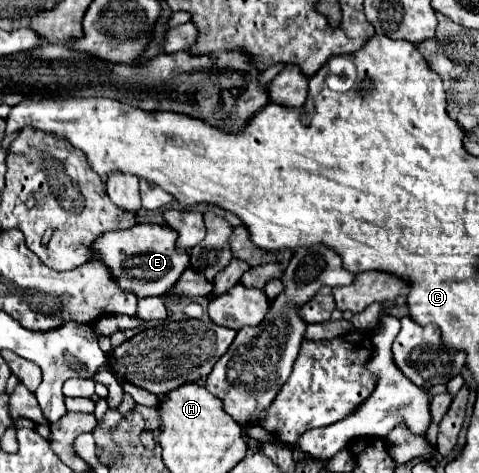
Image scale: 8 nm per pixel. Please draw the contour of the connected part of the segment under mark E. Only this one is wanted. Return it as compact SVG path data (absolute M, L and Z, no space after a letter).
M138 223L124 231L108 231L94 241L92 249L96 259L106 263L116 283L122 289L134 291L140 299L150 295L166 295L190 265L188 251L176 247L174 229L158 223Z

